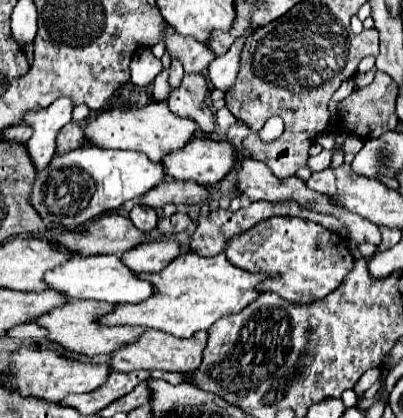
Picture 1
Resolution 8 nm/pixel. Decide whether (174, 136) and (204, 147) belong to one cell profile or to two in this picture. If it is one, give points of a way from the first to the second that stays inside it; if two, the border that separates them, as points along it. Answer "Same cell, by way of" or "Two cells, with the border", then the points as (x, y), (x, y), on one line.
Two cells, with the border (162, 163), (165, 157), (178, 153), (178, 150), (183, 150), (184, 146), (189, 145), (195, 138)

